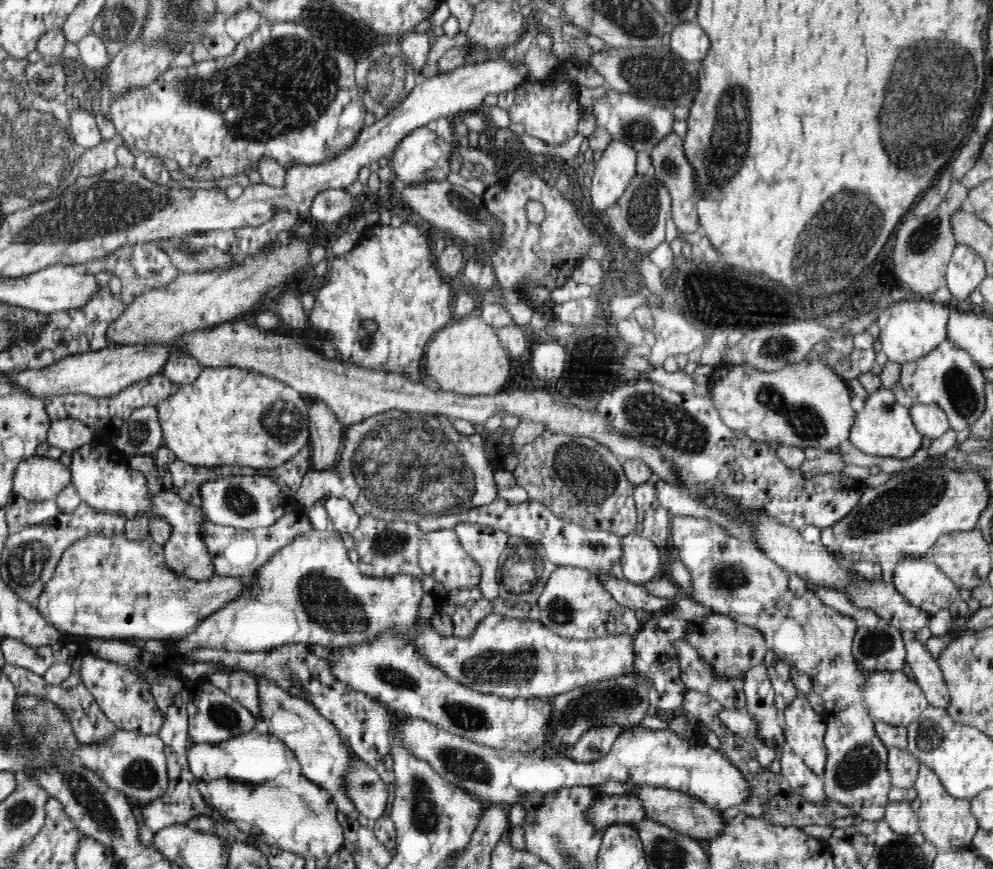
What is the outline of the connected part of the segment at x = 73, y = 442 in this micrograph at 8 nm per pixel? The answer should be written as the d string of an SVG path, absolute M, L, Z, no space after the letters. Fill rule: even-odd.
M80 420L52 421L47 434L49 445L62 449L62 451L73 451L86 444L94 443L96 434Z

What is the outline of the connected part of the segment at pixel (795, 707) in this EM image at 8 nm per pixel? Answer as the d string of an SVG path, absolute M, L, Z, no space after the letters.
M800 695L784 708L783 713L788 749L800 755L813 774L822 777L828 758L828 749L824 745L824 714L816 713L807 698Z

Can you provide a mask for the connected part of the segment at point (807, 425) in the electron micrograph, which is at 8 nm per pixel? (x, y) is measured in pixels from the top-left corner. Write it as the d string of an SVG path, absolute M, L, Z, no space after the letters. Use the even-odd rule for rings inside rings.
M800 361L790 364L774 372L762 372L750 366L724 364L715 369L707 383L709 396L718 410L724 425L736 432L742 432L753 442L766 445L814 448L832 452L839 448L845 440L849 440L857 413L850 404L850 388L847 381L842 380L829 364L819 361Z

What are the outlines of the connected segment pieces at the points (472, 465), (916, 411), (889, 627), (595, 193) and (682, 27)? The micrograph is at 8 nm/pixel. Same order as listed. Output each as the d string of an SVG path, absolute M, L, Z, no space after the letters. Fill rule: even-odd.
M390 409L349 426L335 468L322 472L311 469L304 476L294 498L306 508L321 503L329 496L344 498L354 507L358 516L370 515L386 521L416 521L419 517L450 516L467 512L472 507L489 505L497 499L498 488L490 467L484 454L482 438L460 433L448 416L428 418L422 414ZM404 492L410 496L408 502L402 500Z
M908 404L913 424L929 439L940 438L950 429L949 418L938 405Z
M886 620L876 628L857 628L852 642L852 655L867 673L902 670L907 661L900 629Z
M610 141L603 150L601 158L595 162L594 175L591 178L590 195L592 206L596 214L606 214L607 208L612 206L626 190L630 184L632 177L636 174L636 158L638 151L628 146L622 141Z
M682 21L671 32L671 51L688 62L699 64L709 46L706 31L696 21Z

